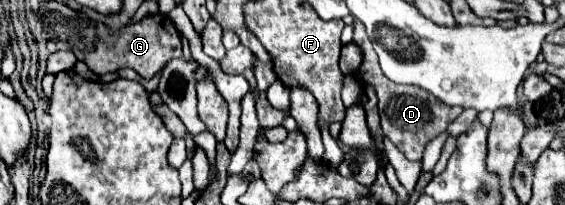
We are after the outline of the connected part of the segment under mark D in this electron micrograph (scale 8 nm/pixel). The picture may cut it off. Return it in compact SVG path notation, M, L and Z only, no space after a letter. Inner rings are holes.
M354 21L354 43L362 49L362 65L358 69L358 77L372 85L378 97L378 109L380 109L380 121L382 121L382 131L384 135L410 159L410 161L420 161L424 147L428 141L432 141L436 135L444 133L446 127L462 113L460 107L448 107L440 103L434 95L428 95L428 91L420 87L410 87L410 85L398 85L392 83L384 73L380 71L376 51L372 47L372 41L368 39L364 25L360 21Z

